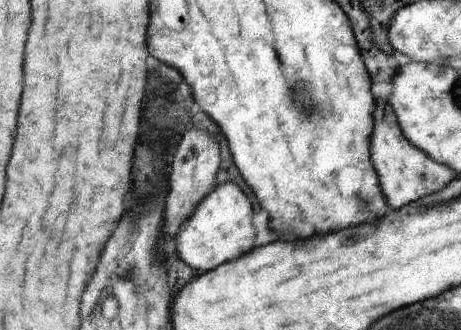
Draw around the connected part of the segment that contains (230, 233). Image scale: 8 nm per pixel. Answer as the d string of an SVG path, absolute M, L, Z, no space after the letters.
M221 183L182 224L176 236L176 252L196 271L213 271L220 264L237 260L254 249L255 228L251 226L251 218L253 208L249 212L249 198L239 190L239 186L236 183Z

